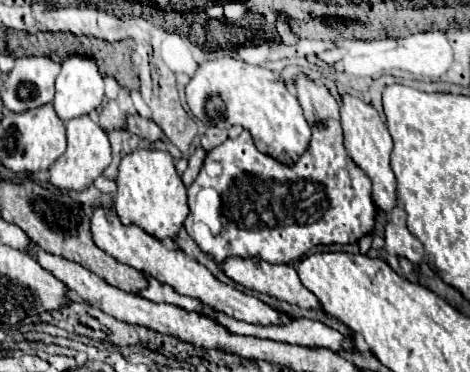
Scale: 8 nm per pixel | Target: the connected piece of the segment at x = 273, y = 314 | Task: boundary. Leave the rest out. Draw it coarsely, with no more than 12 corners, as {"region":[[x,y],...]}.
{"region":[[94,207],[92,241],[178,293],[270,325],[282,315],[180,249]]}

